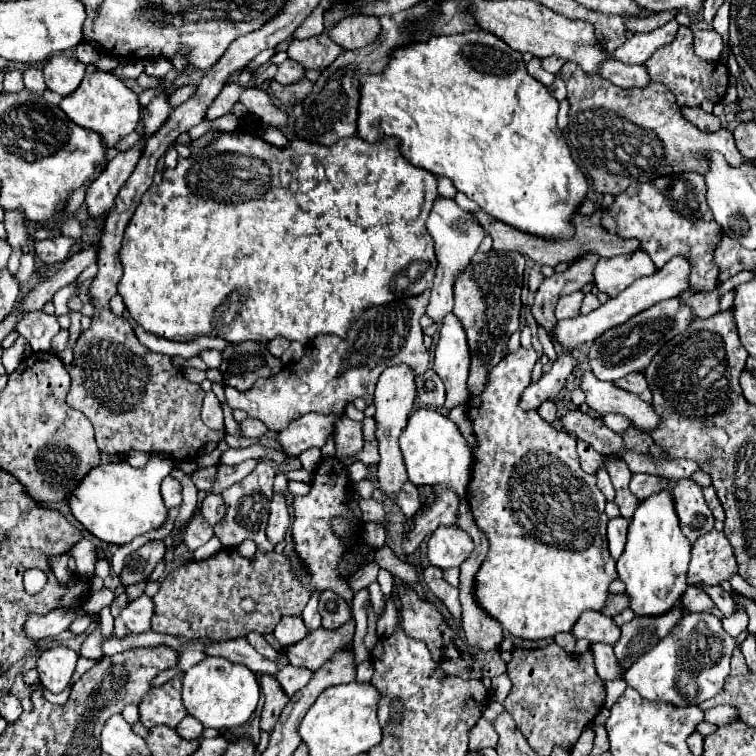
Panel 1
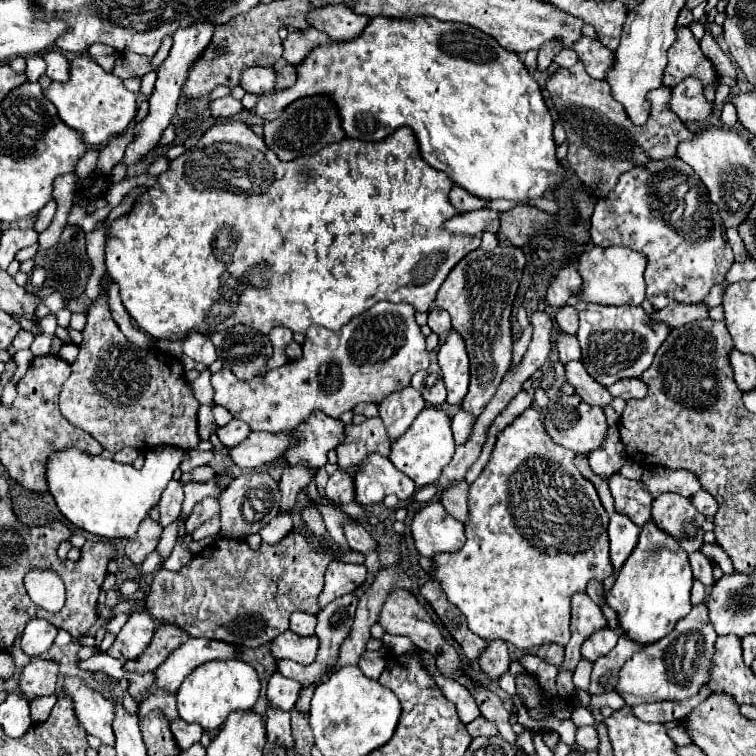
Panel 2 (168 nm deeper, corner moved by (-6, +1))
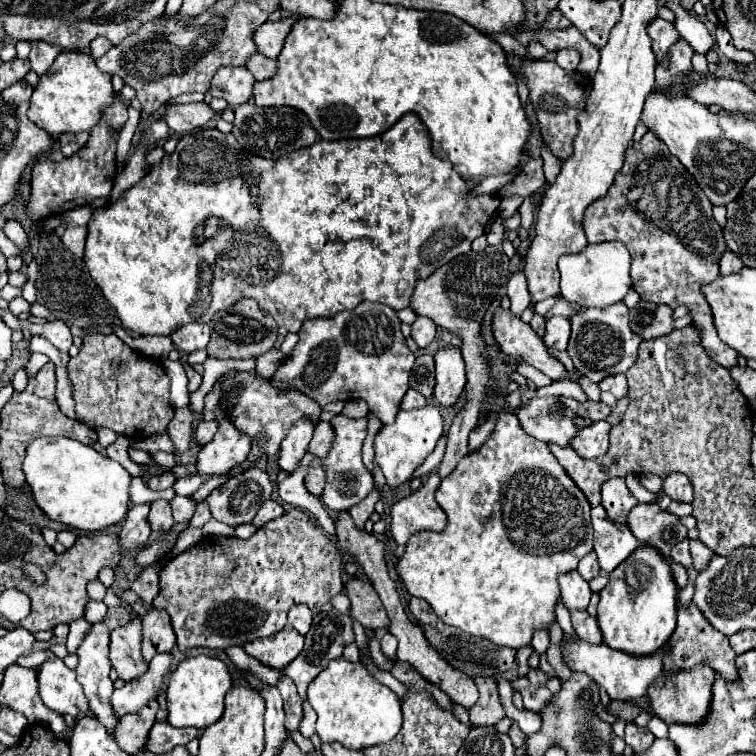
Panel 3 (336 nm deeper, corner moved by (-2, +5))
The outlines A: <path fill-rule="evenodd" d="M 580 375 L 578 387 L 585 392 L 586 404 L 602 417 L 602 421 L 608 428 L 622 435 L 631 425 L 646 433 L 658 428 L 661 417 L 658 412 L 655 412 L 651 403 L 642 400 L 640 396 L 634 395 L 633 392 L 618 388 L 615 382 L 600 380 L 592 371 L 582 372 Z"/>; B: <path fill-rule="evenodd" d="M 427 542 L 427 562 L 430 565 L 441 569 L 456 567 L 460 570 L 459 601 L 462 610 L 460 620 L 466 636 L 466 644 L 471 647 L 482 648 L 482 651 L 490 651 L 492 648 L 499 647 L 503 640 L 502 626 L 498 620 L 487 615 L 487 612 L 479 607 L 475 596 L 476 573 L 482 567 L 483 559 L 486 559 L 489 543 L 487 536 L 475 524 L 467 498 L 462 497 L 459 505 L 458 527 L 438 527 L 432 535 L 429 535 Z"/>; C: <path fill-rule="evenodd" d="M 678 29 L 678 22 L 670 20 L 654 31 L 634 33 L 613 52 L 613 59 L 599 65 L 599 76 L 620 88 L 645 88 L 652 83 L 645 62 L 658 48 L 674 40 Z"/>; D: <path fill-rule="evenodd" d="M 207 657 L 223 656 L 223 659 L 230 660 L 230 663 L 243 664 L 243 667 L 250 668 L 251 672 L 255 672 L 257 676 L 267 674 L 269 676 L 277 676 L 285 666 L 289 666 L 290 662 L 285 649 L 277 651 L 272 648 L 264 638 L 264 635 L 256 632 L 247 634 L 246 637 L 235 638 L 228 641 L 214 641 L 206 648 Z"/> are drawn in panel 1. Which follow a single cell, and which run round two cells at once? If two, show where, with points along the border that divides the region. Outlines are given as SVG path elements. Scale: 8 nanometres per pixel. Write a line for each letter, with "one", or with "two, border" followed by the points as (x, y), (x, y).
A: two, border (602, 417), (606, 413), (619, 413), (631, 424)
B: two, border (458, 527), (470, 536), (474, 545), (471, 554), (459, 568)
C: two, border (613, 59), (628, 64), (641, 63), (643, 65)
D: two, border (245, 637), (258, 652), (266, 657), (272, 659), (277, 651)

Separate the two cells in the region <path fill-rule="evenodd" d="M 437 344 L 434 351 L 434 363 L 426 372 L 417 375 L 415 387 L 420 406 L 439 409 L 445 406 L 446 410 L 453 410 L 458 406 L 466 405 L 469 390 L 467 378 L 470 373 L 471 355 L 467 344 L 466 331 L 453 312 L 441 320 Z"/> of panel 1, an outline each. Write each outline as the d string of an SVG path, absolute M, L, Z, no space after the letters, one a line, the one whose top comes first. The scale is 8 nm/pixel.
M453 312L441 320L432 368L446 387L446 410L466 405L471 355L466 331Z
M428 367L426 372L417 375L415 387L420 406L432 409L439 409L444 406L446 387L432 367Z

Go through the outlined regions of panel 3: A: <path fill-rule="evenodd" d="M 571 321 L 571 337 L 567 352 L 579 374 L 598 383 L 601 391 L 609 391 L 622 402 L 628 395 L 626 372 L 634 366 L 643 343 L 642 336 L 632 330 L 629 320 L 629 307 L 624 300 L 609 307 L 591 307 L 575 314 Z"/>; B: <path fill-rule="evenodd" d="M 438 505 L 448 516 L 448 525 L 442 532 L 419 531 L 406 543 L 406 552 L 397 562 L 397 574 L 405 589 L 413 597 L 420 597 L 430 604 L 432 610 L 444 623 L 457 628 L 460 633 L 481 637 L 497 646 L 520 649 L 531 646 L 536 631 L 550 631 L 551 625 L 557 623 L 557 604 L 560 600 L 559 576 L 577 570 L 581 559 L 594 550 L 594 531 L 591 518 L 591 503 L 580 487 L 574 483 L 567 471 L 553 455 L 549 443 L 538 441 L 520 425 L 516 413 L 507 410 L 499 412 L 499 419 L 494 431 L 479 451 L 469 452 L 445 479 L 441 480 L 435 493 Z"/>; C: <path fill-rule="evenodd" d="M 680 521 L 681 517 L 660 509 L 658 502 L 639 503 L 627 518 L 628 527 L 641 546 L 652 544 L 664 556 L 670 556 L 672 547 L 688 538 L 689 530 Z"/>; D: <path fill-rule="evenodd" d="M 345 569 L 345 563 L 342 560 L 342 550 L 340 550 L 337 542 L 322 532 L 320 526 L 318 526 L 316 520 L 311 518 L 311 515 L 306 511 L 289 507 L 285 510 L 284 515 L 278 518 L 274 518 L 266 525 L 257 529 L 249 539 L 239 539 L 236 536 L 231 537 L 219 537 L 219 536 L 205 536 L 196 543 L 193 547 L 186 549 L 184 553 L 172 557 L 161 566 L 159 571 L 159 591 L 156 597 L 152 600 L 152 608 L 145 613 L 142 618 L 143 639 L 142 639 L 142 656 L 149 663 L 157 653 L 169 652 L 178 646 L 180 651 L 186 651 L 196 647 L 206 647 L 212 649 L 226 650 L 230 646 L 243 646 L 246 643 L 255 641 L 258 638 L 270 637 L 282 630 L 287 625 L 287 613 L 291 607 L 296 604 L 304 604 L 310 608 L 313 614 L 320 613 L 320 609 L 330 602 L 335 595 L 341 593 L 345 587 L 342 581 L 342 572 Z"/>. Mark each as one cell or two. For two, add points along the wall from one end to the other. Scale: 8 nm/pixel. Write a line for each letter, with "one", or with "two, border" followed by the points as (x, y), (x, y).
A: two, border (625, 374), (612, 374), (605, 376), (597, 382)
B: one
C: one
D: two, border (152, 608), (162, 609), (167, 614), (177, 644)

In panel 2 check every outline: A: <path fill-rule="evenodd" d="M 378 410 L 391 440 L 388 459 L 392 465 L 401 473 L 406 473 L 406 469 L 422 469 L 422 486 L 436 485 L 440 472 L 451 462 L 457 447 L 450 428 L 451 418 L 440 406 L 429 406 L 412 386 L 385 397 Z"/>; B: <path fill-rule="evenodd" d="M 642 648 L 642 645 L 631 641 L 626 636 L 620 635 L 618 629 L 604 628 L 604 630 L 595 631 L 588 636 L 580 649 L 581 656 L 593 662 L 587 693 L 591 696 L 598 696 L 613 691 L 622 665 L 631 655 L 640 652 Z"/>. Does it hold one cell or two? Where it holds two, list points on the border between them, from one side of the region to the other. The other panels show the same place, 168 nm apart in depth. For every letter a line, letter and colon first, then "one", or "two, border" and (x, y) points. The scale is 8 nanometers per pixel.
A: two, border (427, 404), (415, 416), (404, 432), (398, 438), (391, 441)
B: two, border (620, 635), (615, 645), (593, 662)

